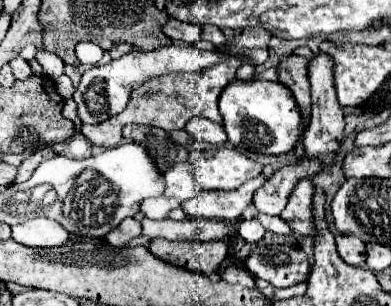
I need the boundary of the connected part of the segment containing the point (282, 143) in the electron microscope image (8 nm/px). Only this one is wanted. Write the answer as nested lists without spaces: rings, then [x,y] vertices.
[[[235,80],[223,90],[219,98],[219,112],[223,116],[223,128],[229,142],[245,152],[281,156],[291,152],[305,132],[303,108],[295,102],[291,90],[279,82]]]

